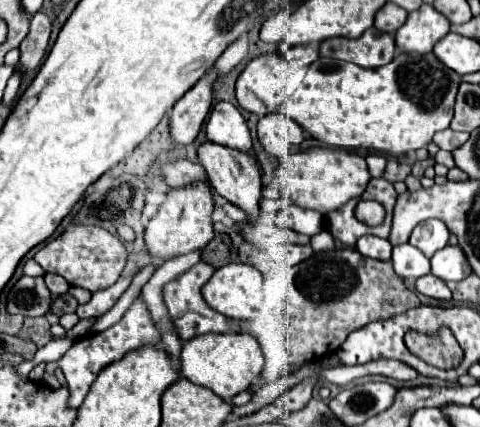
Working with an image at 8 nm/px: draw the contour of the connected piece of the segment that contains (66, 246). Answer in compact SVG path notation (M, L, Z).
M71 224L59 238L47 242L35 254L35 262L39 262L46 273L59 274L71 286L81 286L87 288L89 292L97 292L115 284L123 272L125 260L127 250L117 236L99 226L75 226L75 224Z

